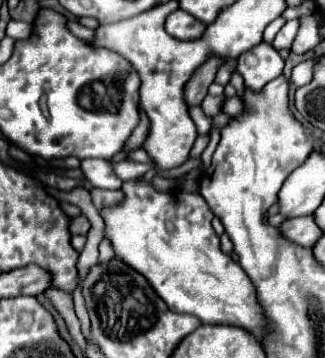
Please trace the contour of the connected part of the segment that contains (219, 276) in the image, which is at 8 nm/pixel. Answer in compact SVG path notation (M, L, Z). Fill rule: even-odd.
M124 181L122 185L124 199L118 205L100 209L104 219L104 239L110 241L116 257L122 263L128 263L134 271L144 275L154 291L164 299L164 303L174 313L186 313L198 317L204 325L236 325L246 331L252 331L262 341L262 309L254 297L254 285L242 267L232 261L232 257L220 251L220 239L212 229L212 211L208 203L198 193L188 193L182 189L158 191L150 181Z

